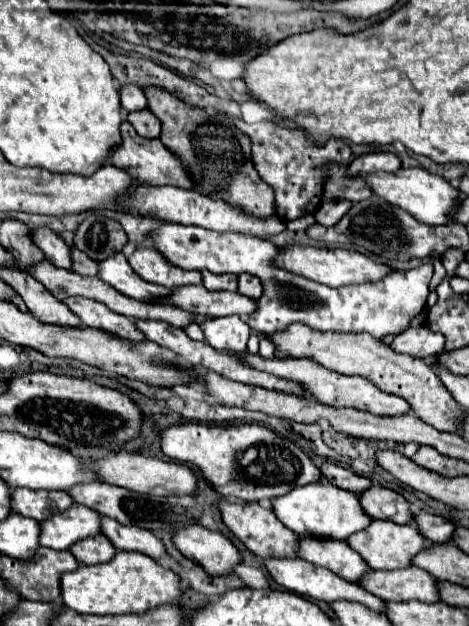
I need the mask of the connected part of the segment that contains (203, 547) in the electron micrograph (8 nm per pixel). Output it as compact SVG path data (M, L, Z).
M199 524L177 528L171 540L185 558L199 564L205 572L213 576L229 574L233 566L241 562L239 550L221 532L207 530Z

